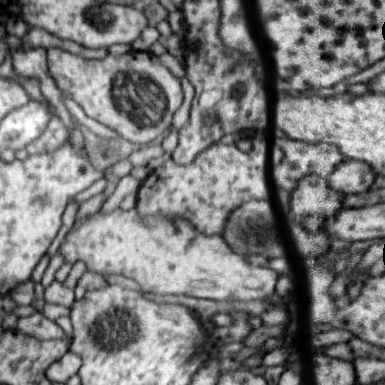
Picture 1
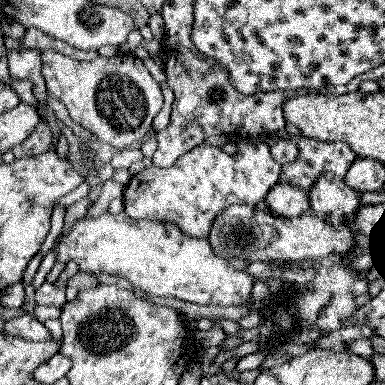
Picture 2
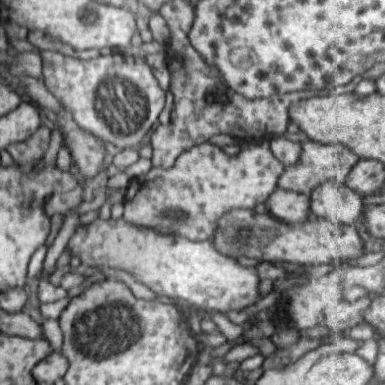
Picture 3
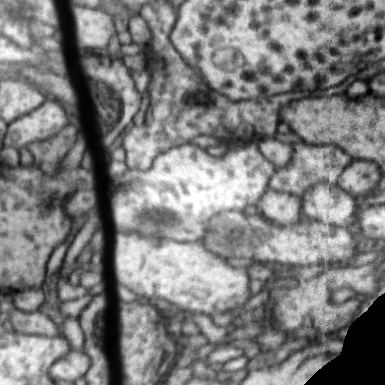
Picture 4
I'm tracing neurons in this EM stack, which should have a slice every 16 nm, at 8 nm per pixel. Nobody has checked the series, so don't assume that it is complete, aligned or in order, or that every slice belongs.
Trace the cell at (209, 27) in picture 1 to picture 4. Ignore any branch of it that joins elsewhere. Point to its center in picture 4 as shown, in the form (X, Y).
(183, 107)

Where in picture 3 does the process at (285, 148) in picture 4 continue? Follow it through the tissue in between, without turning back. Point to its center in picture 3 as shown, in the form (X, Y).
(288, 152)

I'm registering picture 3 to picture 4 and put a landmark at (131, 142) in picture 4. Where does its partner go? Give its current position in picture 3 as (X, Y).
(158, 140)

